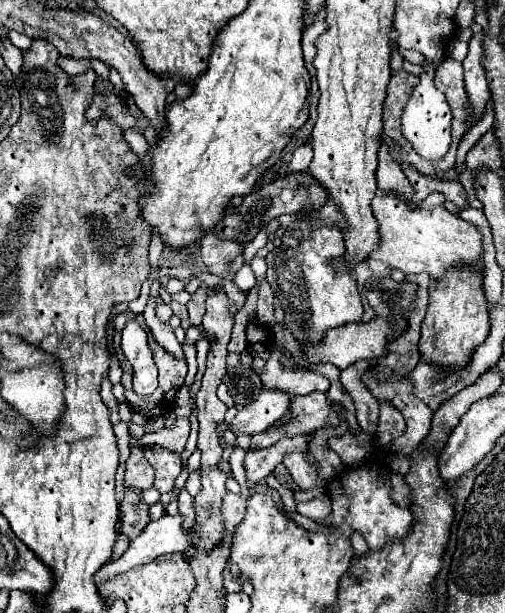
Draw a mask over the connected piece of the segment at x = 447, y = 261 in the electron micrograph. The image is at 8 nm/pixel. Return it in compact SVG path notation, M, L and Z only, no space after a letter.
M381 194L373 198L371 210L379 222L379 246L371 252L371 258L381 260L385 266L405 274L427 272L433 280L441 278L451 266L481 266L481 234L473 224L445 210L445 206L419 210L397 196Z

